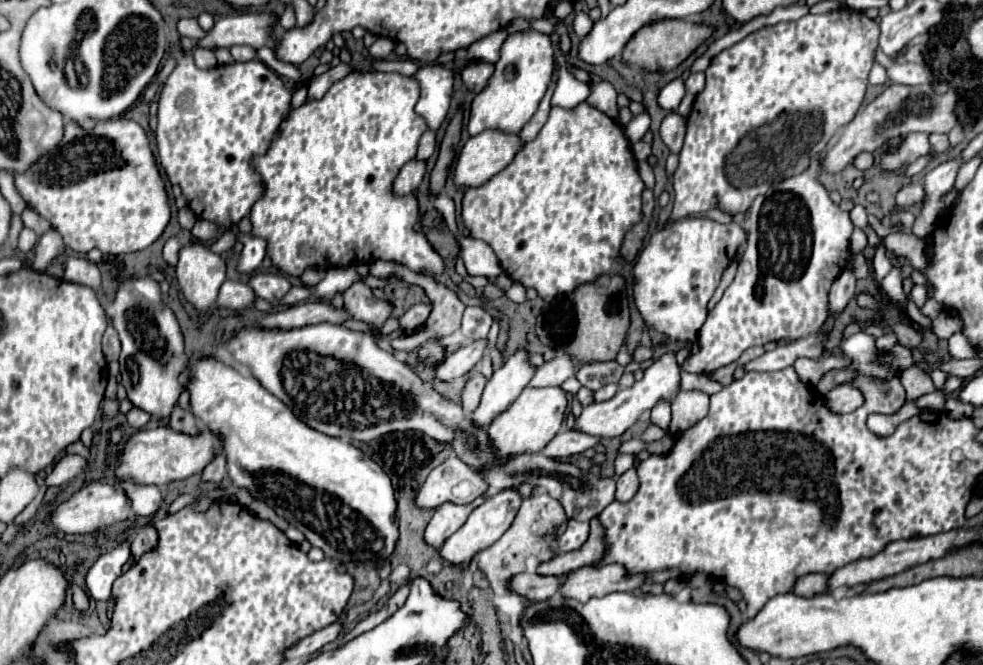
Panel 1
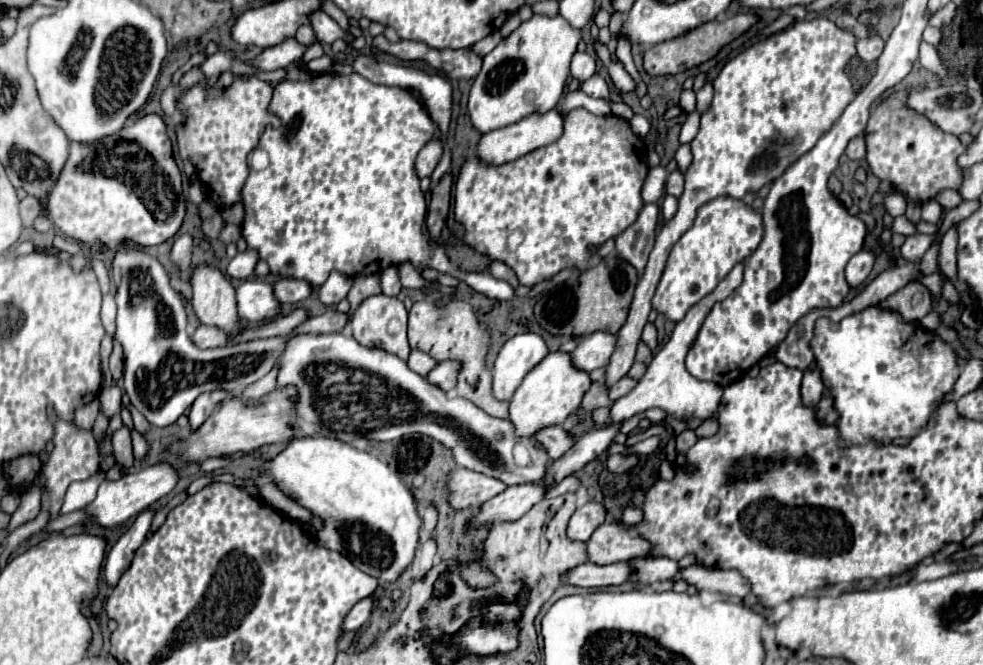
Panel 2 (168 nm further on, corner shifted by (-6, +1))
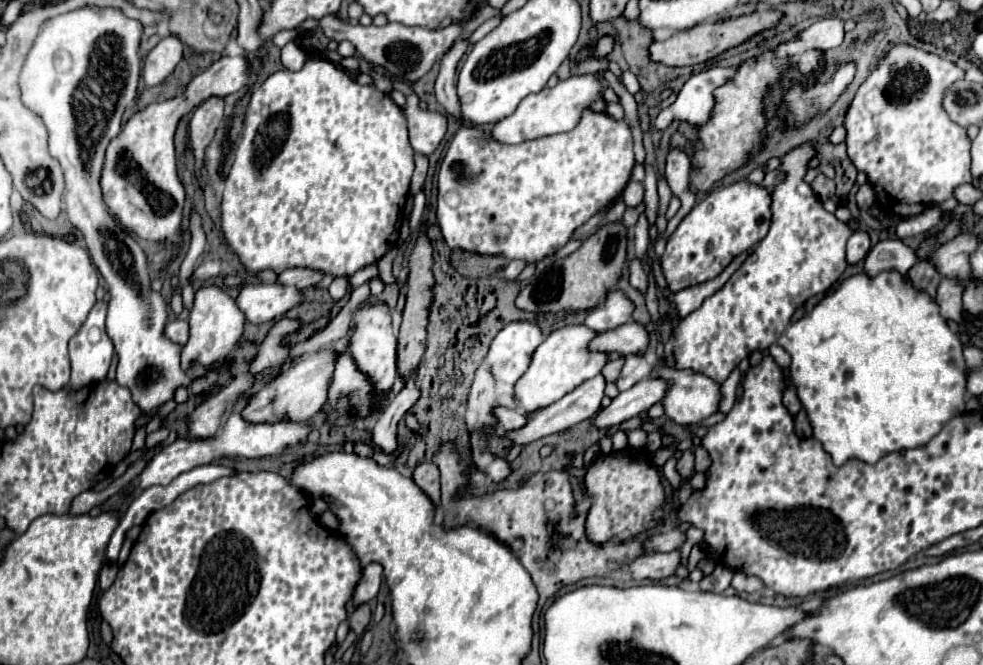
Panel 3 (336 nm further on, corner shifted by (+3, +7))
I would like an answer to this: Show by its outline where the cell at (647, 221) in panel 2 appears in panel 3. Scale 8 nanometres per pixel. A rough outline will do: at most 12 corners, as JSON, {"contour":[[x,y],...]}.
{"contour":[[637,257],[629,261],[629,281],[637,291],[647,291],[647,275]]}

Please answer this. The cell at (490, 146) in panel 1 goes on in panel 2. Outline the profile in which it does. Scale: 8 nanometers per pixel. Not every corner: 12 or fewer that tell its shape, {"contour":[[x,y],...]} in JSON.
{"contour":[[534,111],[482,135],[476,155],[502,165],[562,135],[564,113]]}

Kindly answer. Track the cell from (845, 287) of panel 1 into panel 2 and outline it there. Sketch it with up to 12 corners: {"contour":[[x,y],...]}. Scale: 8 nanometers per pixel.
{"contour":[[858,251],[848,261],[846,279],[858,287],[872,271],[874,253]]}

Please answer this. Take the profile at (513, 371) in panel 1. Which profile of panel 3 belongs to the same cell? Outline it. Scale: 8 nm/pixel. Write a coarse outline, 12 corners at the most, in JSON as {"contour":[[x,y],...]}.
{"contour":[[515,321],[485,357],[495,381],[513,385],[541,341],[535,323]]}

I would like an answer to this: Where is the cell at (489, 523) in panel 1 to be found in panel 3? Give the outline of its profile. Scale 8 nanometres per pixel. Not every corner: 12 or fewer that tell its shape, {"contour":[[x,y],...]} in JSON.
{"contour":[[643,379],[619,393],[593,421],[609,429],[663,399],[663,379]]}

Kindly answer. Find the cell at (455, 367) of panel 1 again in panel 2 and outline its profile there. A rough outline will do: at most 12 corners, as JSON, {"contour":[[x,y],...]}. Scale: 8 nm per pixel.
{"contour":[[442,361],[426,375],[442,391],[456,387],[458,361]]}

